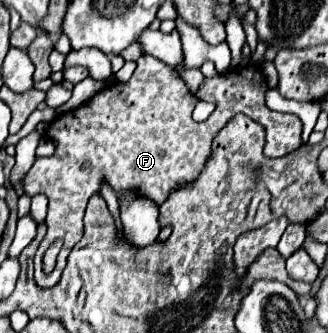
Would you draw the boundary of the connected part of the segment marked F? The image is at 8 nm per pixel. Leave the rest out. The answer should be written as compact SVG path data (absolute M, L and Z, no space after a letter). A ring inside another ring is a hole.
M142 55L137 60L137 70L129 82L111 82L87 104L53 120L47 136L57 144L55 154L36 157L27 176L23 190L29 196L43 192L49 198L47 236L35 254L35 282L39 286L55 286L65 268L71 248L83 235L83 215L87 200L99 192L101 178L105 178L115 192L125 188L139 188L143 196L153 200L167 200L167 196L183 182L195 180L205 160L211 154L213 136L235 116L247 114L265 126L267 144L265 156L279 158L299 148L301 120L295 114L279 114L267 108L265 92L267 82L258 64L248 64L225 72L223 76L207 78L199 90L199 98L213 102L217 108L205 122L191 118L191 96L185 82L173 74L173 68L160 60ZM63 240L53 272L43 272L43 252L55 242Z

